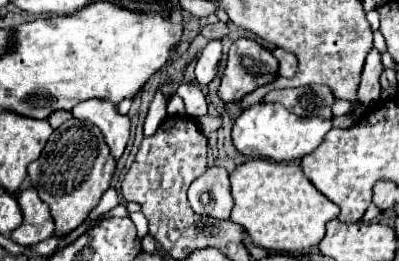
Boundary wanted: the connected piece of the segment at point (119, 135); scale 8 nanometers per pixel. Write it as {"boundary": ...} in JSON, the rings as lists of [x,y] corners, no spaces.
{"boundary":[[[90,99],[88,103],[78,103],[72,109],[72,115],[98,125],[100,131],[104,133],[104,139],[112,155],[120,159],[130,135],[128,115],[122,115],[118,107],[114,103],[108,103],[106,99]]]}

